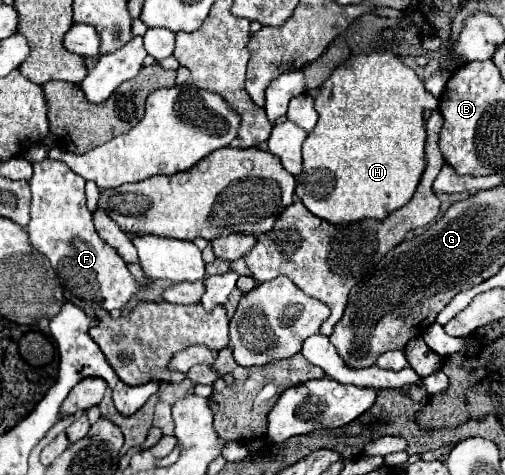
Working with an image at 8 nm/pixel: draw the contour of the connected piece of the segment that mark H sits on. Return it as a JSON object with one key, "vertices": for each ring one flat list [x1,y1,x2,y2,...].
{"vertices":[[374,50,370,54,350,56,340,68,334,68,332,76,320,86,314,98,314,108,318,112,316,128,306,136,302,156,304,168,296,178,296,194,304,206,332,222,348,224,364,218,382,220,396,208,404,206,424,172,424,110,437,109,439,100,424,90,422,80,412,68,402,64,402,60,390,50]]}

